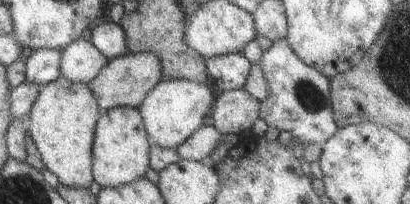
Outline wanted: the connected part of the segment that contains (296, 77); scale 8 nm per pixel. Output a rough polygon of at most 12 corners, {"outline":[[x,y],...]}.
{"outline":[[284,37],[256,64],[258,118],[318,146],[338,128],[329,80]]}

